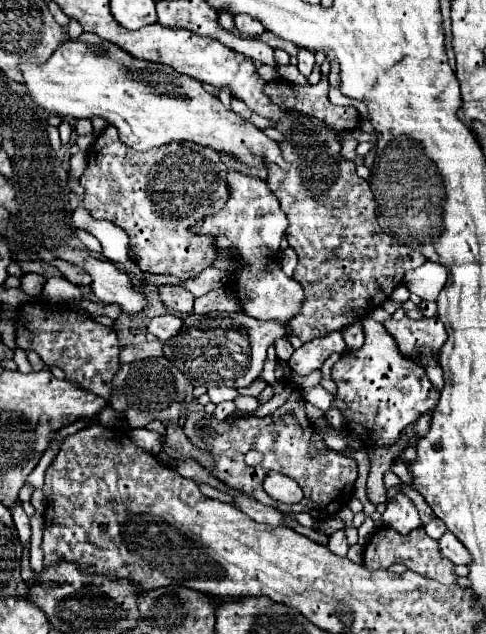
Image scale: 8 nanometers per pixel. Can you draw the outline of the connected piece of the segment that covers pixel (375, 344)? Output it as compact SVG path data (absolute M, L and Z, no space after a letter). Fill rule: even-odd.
M365 317L365 343L355 351L347 351L333 365L331 379L337 385L333 407L337 407L351 429L363 441L363 447L391 447L407 427L413 427L421 415L433 411L439 391L433 387L425 371L401 357L401 351L385 327L371 317ZM345 357L345 359L343 359Z

